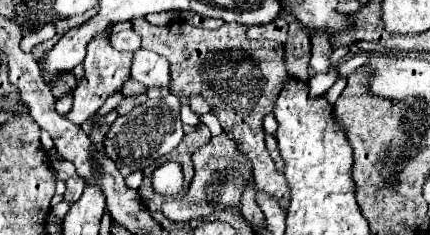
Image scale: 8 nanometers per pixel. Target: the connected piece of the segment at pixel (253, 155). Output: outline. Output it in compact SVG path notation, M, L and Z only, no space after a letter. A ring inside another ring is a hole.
M138 17L132 21L132 29L142 37L142 47L150 49L154 53L160 53L168 59L170 63L170 77L172 77L172 85L170 85L170 93L178 95L178 97L190 97L194 93L202 95L212 107L216 107L216 117L222 125L222 129L238 143L240 151L252 161L252 169L254 169L254 179L256 179L256 189L262 189L270 195L274 195L282 207L286 207L286 179L282 179L282 173L278 173L274 169L272 157L264 145L264 129L262 129L262 121L266 115L272 113L274 103L278 99L278 91L282 91L288 73L284 69L282 63L282 45L276 41L268 41L268 39L260 39L260 41L252 41L246 37L246 27L238 25L238 23L226 23L220 29L198 29L188 25L186 21L174 21L166 27L154 27L150 25L144 17ZM220 53L228 53L228 59L220 59Z

